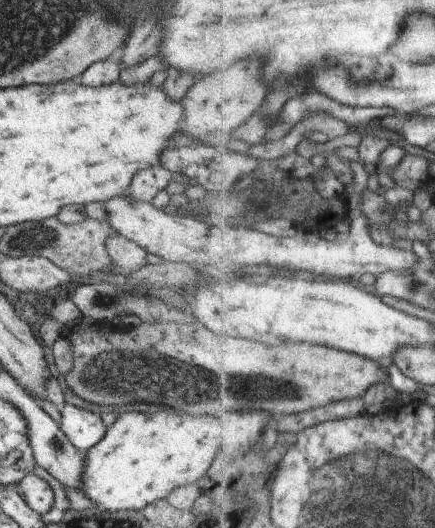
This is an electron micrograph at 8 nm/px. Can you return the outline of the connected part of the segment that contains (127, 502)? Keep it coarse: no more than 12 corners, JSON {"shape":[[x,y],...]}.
{"shape":[[120,413],[78,491],[138,511],[214,457],[266,456],[276,413]]}

